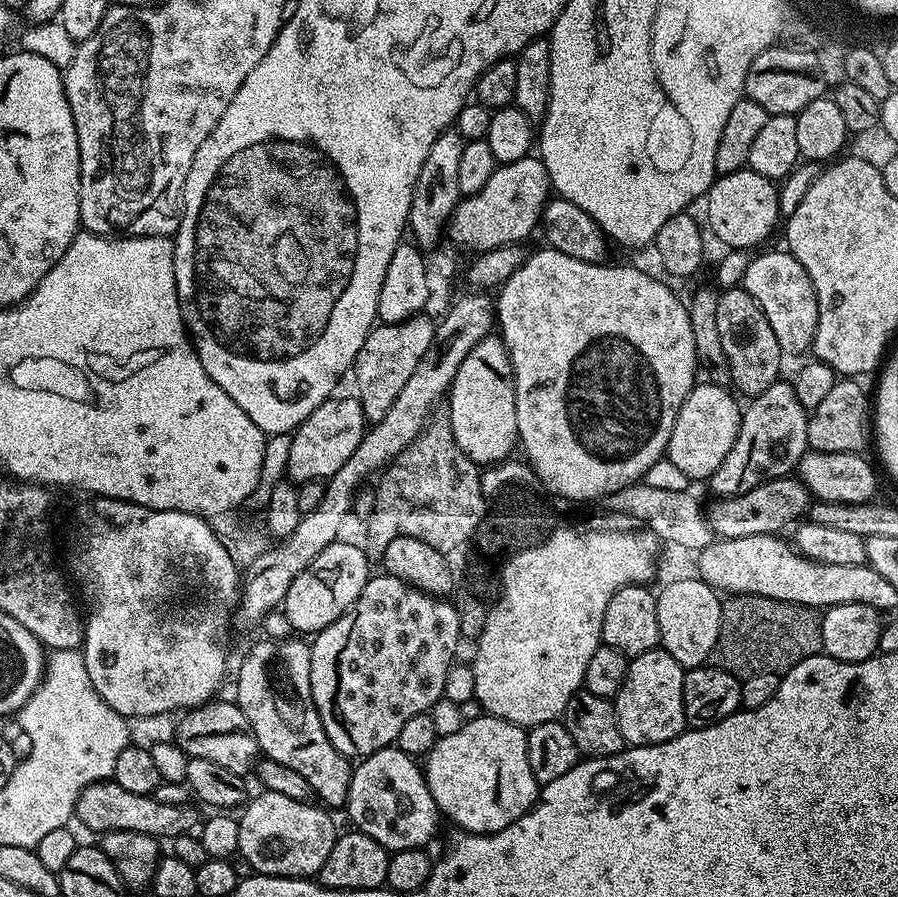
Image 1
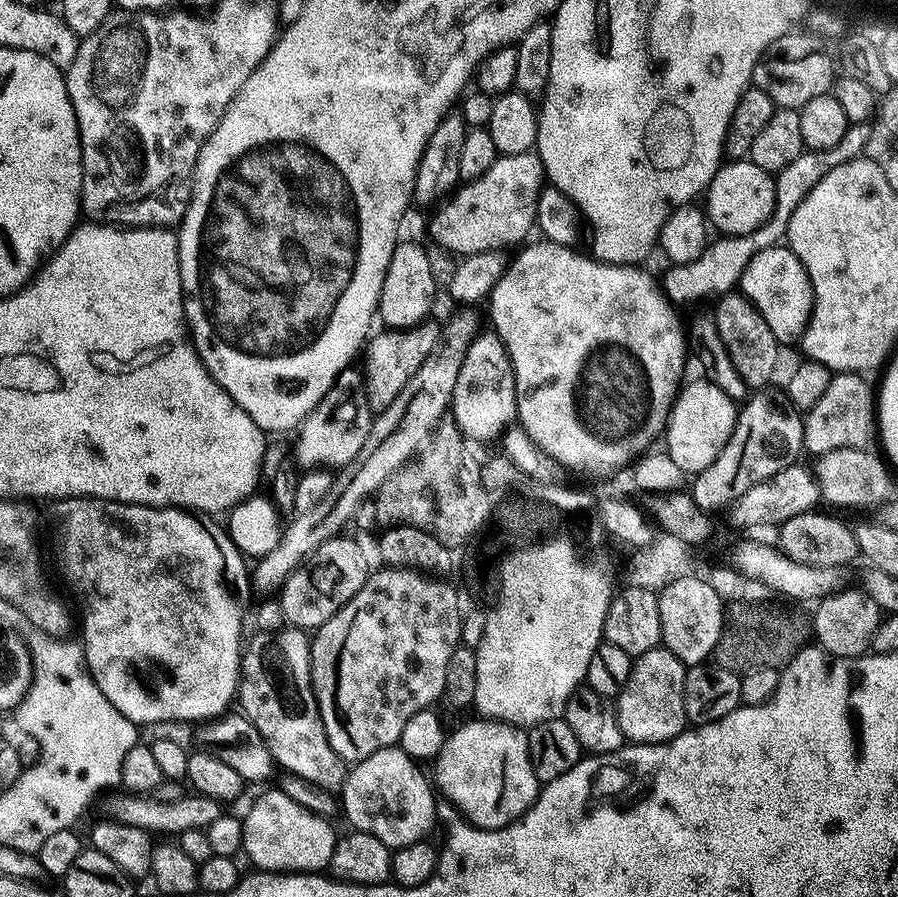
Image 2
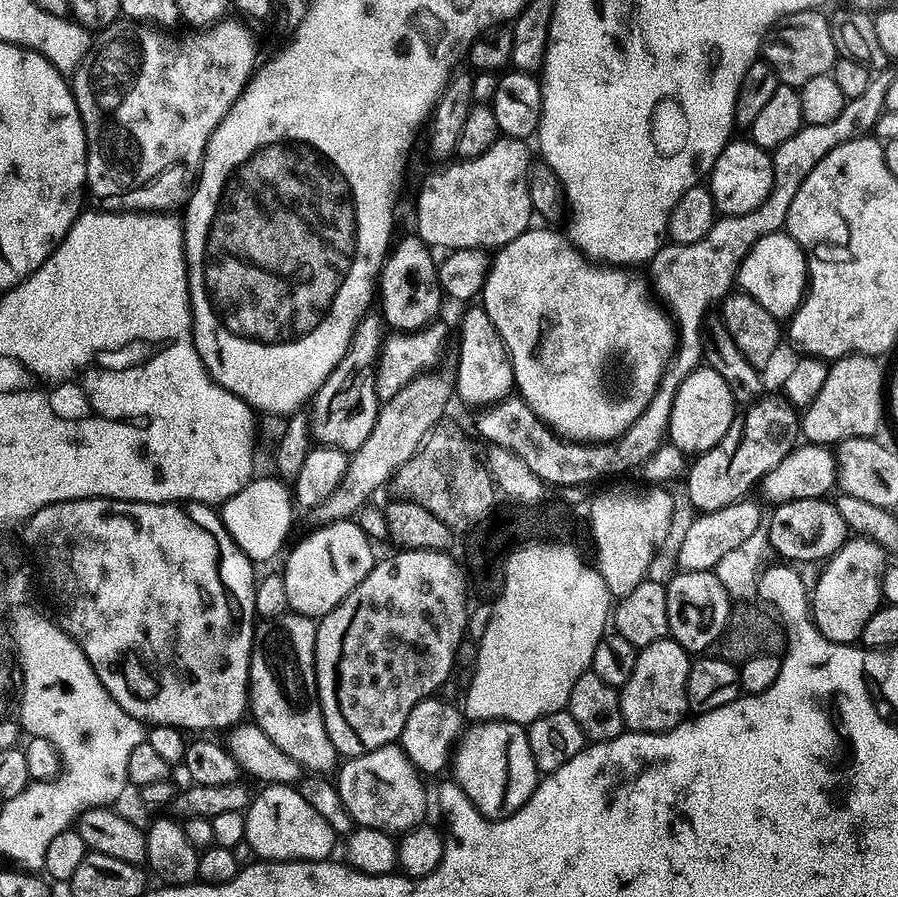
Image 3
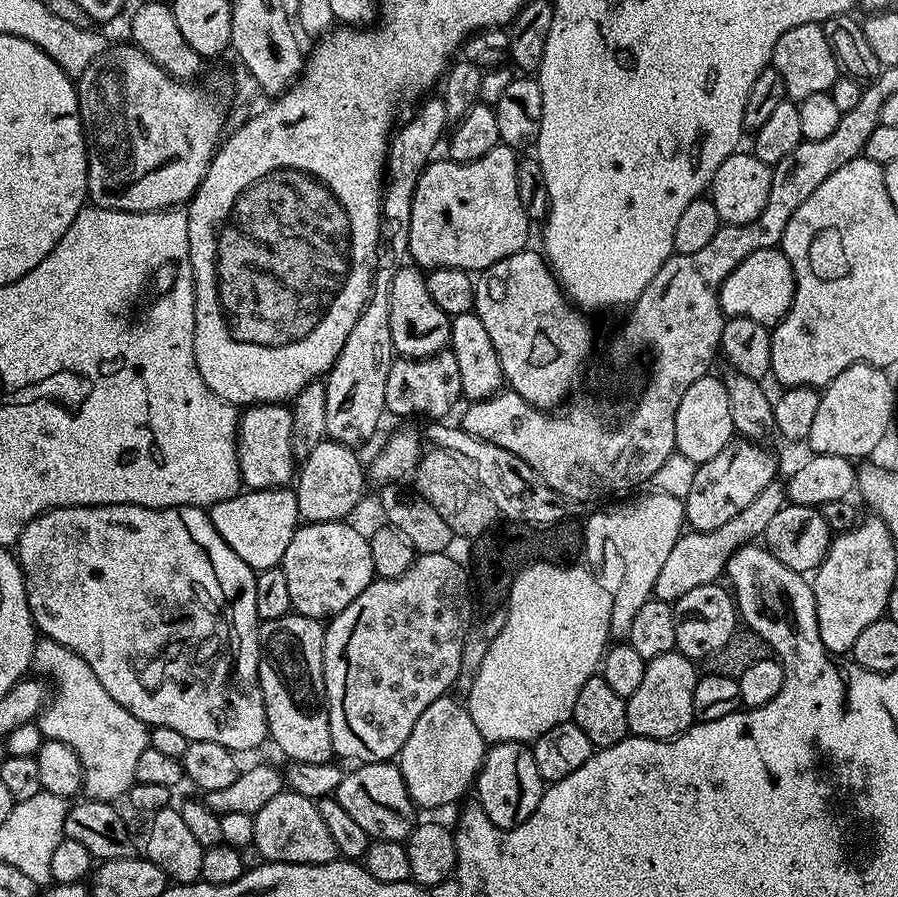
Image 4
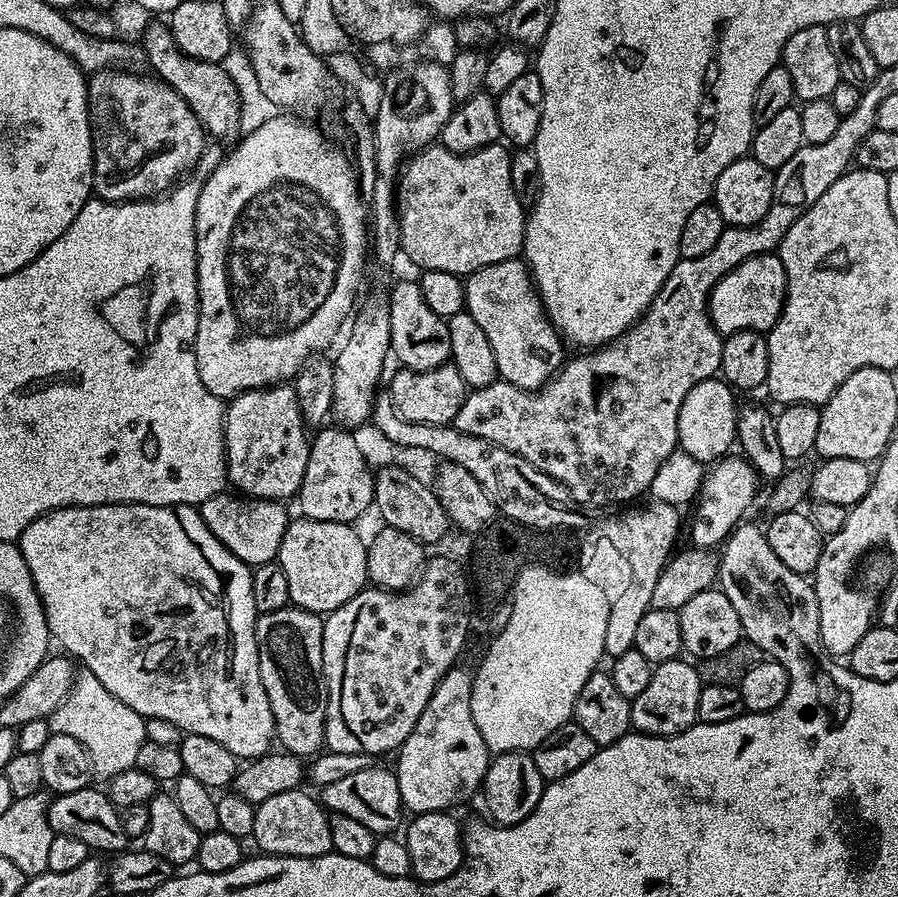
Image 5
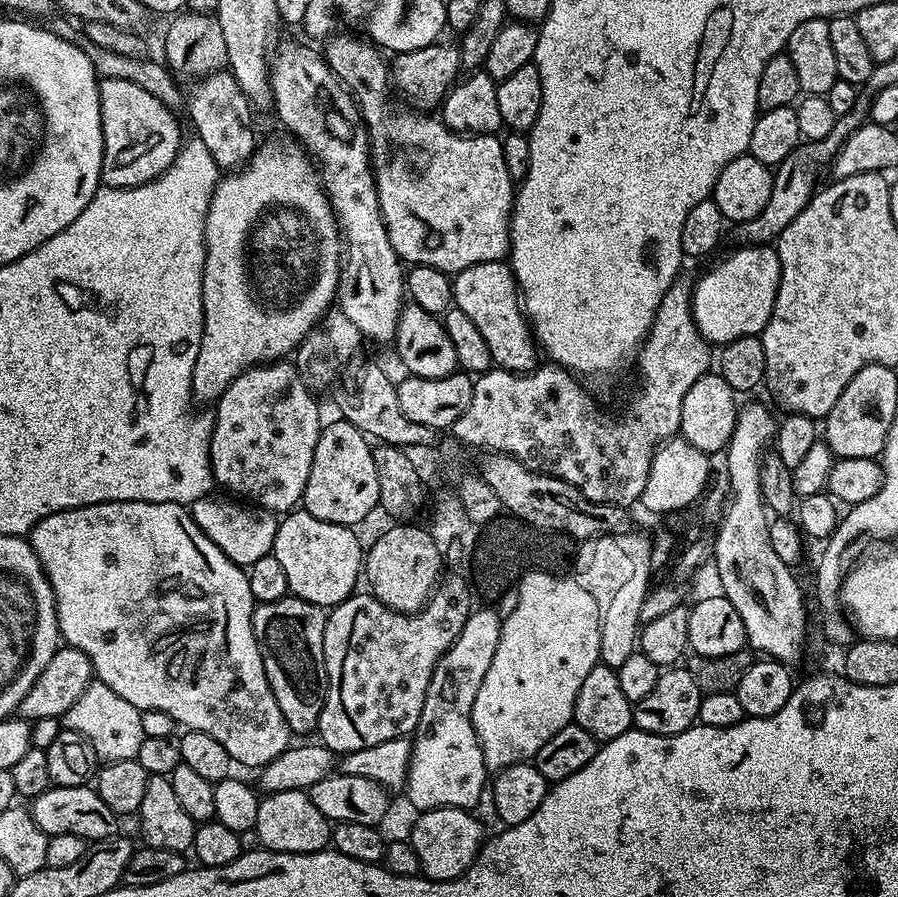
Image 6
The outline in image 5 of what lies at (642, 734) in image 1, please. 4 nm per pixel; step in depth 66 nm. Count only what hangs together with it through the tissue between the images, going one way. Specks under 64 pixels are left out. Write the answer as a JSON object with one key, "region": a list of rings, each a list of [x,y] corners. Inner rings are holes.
{"region":[[[684,658],[667,660],[655,665],[650,682],[646,682],[646,690],[631,701],[632,728],[646,736],[677,736],[698,720],[698,698],[702,681],[699,667]]]}

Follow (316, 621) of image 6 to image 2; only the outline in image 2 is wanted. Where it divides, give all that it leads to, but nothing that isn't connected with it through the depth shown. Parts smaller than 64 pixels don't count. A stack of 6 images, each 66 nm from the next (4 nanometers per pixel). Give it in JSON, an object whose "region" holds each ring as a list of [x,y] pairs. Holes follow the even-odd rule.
{"region":[[[283,626],[272,631],[257,631],[255,635],[253,640],[251,637],[247,641],[240,661],[239,711],[258,730],[281,769],[284,767],[287,773],[300,776],[311,784],[329,790],[339,789],[346,775],[346,764],[330,746],[326,726],[320,717],[316,692],[312,689],[312,646],[309,633],[303,628]]]}

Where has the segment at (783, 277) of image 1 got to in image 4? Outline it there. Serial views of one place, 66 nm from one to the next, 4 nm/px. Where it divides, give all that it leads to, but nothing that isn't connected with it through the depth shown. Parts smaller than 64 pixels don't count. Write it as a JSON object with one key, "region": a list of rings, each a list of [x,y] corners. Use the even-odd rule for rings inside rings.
{"region":[[[779,247],[758,250],[750,254],[737,266],[734,271],[726,278],[726,282],[720,287],[720,310],[725,317],[745,316],[754,318],[754,322],[762,322],[769,326],[775,326],[784,319],[788,309],[792,307],[792,299],[796,293],[796,279],[792,273],[792,262],[786,258],[786,254],[781,252]]]}

